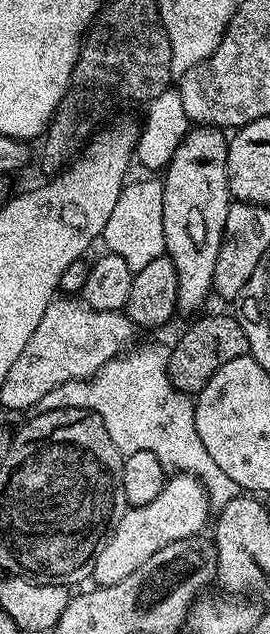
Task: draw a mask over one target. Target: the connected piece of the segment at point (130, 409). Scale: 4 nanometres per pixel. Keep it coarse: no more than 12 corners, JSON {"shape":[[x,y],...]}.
{"shape":[[138,347],[44,393],[83,407],[123,453],[194,475],[211,508],[240,488],[196,433],[170,347]]}

